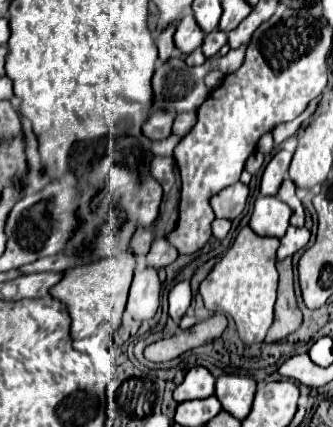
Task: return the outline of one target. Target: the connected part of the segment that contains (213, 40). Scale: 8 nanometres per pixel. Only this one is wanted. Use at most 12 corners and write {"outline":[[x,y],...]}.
{"outline":[[212,31],[206,35],[202,51],[214,57],[226,43],[226,33]]}

